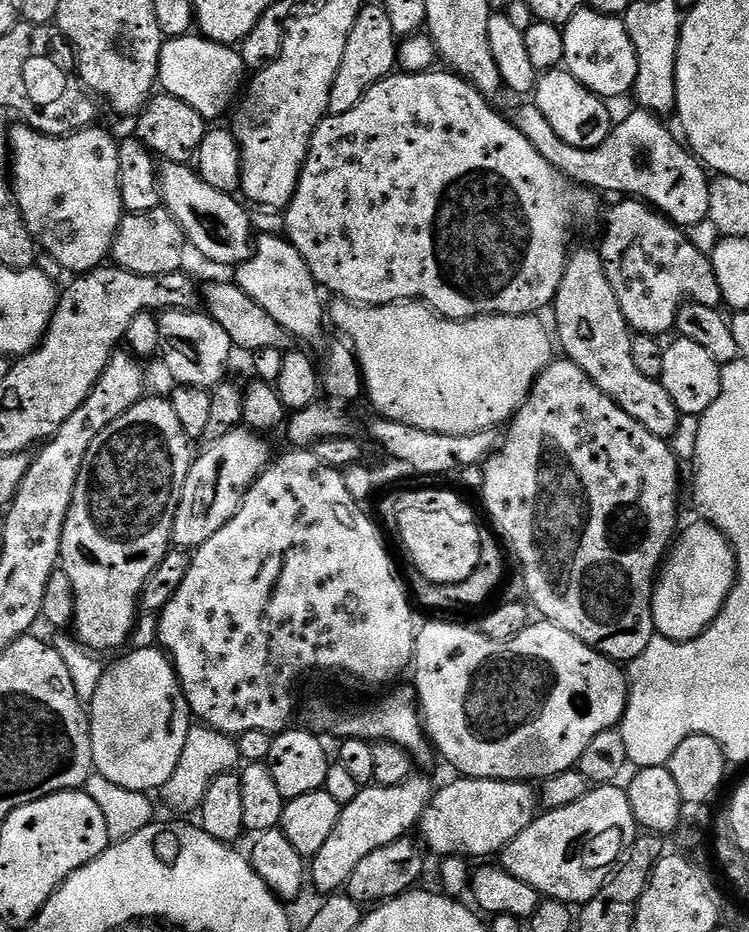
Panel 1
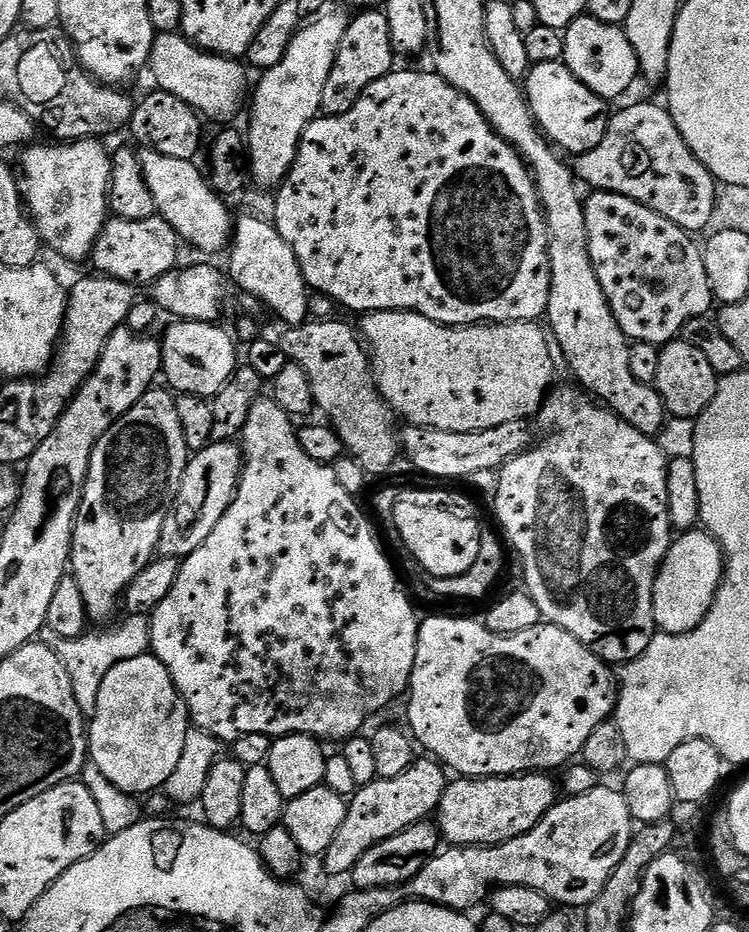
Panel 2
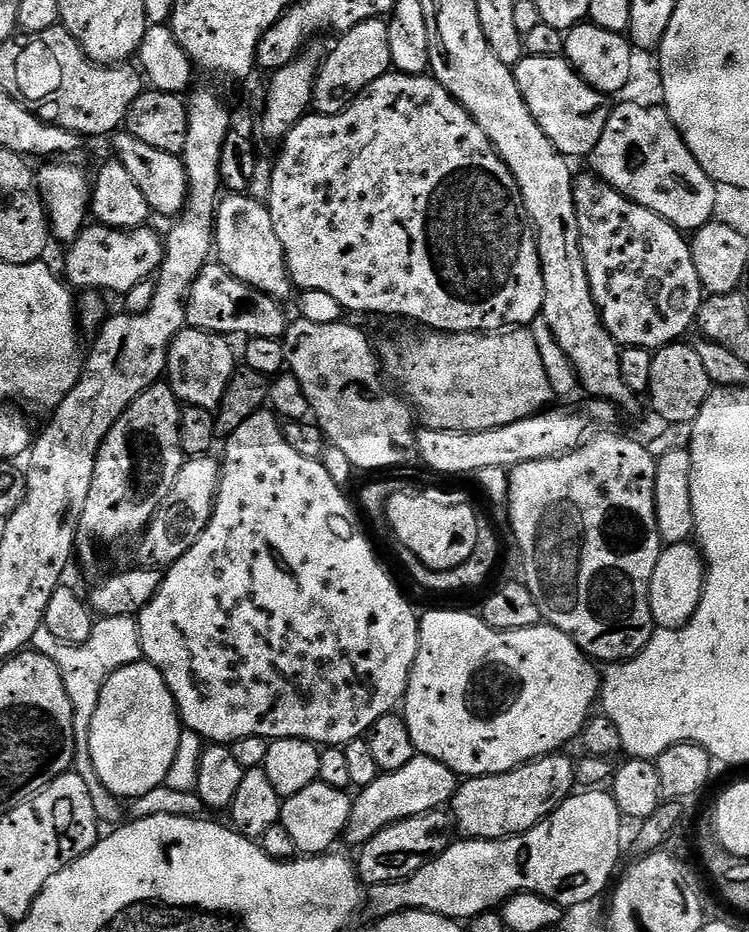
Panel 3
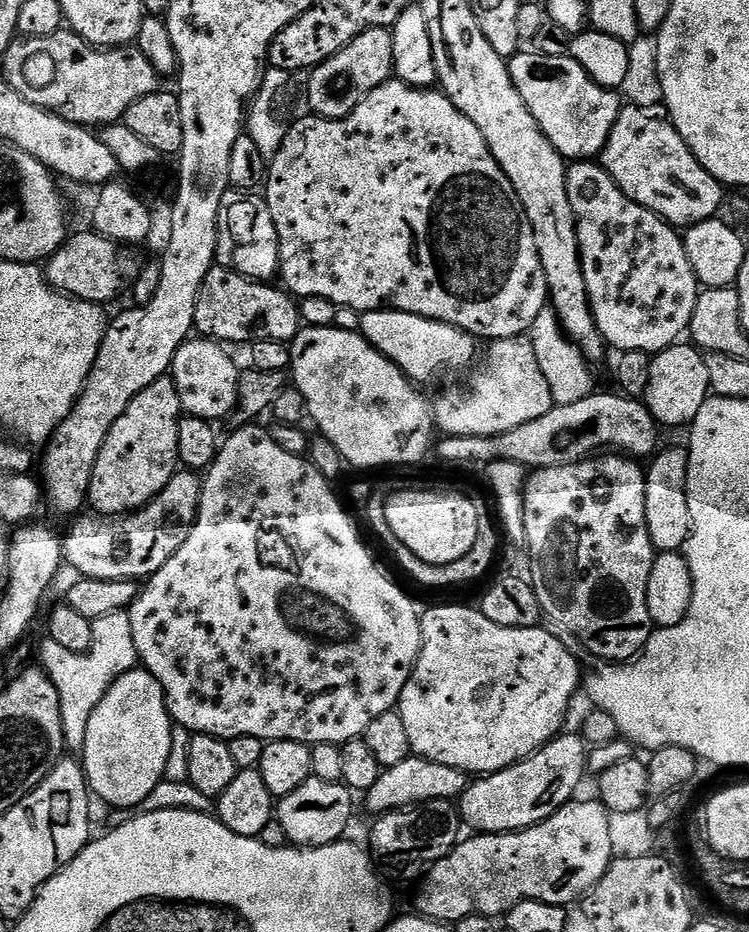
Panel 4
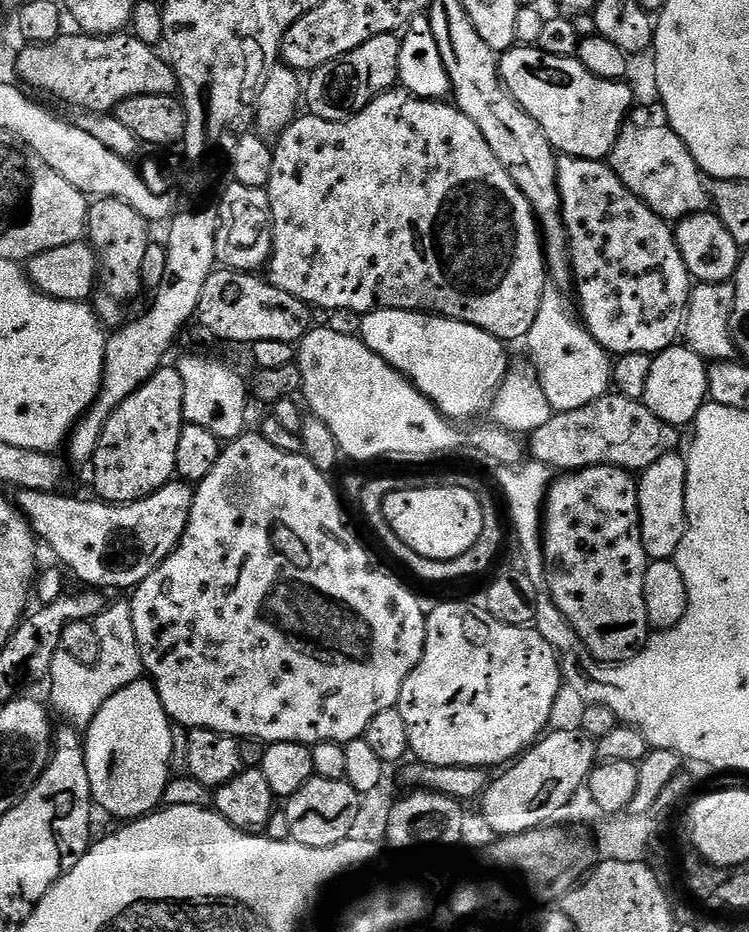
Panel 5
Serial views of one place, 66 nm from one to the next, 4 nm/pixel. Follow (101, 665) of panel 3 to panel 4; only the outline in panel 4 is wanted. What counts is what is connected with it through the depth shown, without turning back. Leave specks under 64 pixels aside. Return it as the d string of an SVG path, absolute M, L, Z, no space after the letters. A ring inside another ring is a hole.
M115 612L104 615L92 623L92 642L90 650L76 652L66 650L54 639L43 637L40 644L39 663L54 682L58 690L60 709L62 710L65 749L74 756L83 755L86 729L90 715L97 709L105 697L106 690L123 673L137 667L139 656L134 646L133 630L128 614Z

